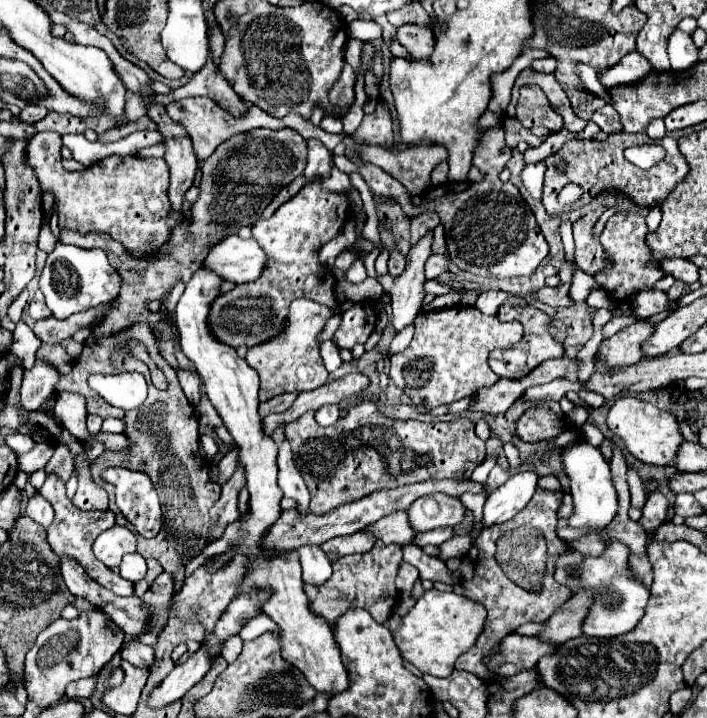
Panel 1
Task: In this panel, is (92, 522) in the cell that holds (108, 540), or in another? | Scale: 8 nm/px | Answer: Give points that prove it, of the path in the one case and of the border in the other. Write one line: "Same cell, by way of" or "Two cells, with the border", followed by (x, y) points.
Two cells, with the border (113, 568), (107, 567), (95, 557), (92, 546), (95, 539), (103, 531), (116, 525)

